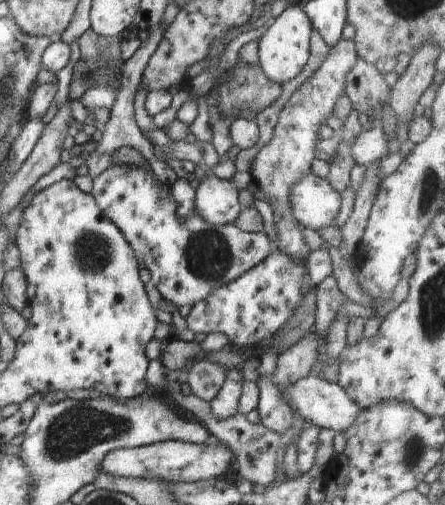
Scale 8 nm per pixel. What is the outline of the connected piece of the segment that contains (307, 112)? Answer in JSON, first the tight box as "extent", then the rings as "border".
{"extent":[249,39,358,262],"border":[[[342,39],[330,48],[326,60],[312,74],[311,78],[306,80],[298,90],[290,97],[289,101],[284,105],[278,118],[278,123],[274,127],[273,136],[267,144],[265,144],[254,158],[251,164],[249,173],[252,180],[257,186],[265,192],[267,202],[271,204],[274,213],[274,224],[277,233],[276,250],[283,251],[288,255],[293,255],[295,258],[303,259],[306,262],[306,256],[310,252],[310,248],[303,238],[303,227],[297,226],[298,220],[293,216],[292,208],[290,207],[290,190],[294,184],[307,173],[311,172],[311,163],[315,156],[315,145],[319,140],[318,130],[322,124],[325,124],[325,118],[332,114],[335,101],[344,93],[344,82],[351,67],[358,59],[353,39]]]}

